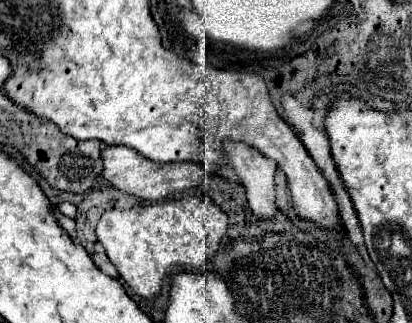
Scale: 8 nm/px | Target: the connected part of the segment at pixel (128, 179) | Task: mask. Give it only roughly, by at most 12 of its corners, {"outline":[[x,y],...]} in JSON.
{"outline":[[123,145],[103,147],[103,177],[141,199],[201,187],[197,161],[153,163]]}

